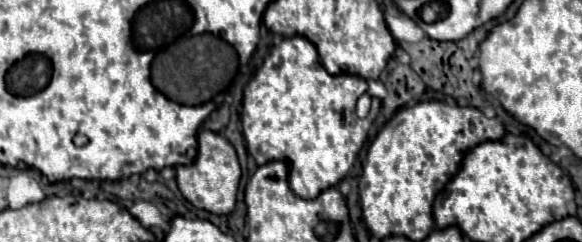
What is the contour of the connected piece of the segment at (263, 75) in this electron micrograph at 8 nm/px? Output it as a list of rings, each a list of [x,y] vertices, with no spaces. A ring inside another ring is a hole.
[[[303,36],[285,38],[279,46],[275,46],[269,56],[265,58],[263,66],[255,74],[255,78],[245,86],[243,94],[243,112],[241,112],[241,126],[247,140],[247,150],[255,158],[255,162],[267,164],[269,160],[285,160],[289,162],[289,184],[293,192],[301,198],[317,198],[323,190],[337,186],[343,176],[351,170],[373,120],[379,114],[381,100],[373,98],[371,112],[367,118],[359,118],[355,114],[357,98],[367,92],[367,82],[357,76],[329,74],[319,60],[317,48]]]

